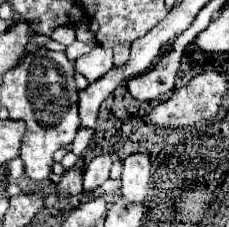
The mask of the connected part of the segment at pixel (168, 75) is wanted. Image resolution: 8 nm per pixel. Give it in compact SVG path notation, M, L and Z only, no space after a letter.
M172 45L172 51L168 55L164 55L160 59L160 63L156 63L152 69L148 69L148 73L142 73L138 77L132 77L128 81L128 91L134 99L138 101L154 101L160 95L168 93L174 87L176 81L176 71L180 67L180 59L184 55L186 47Z

